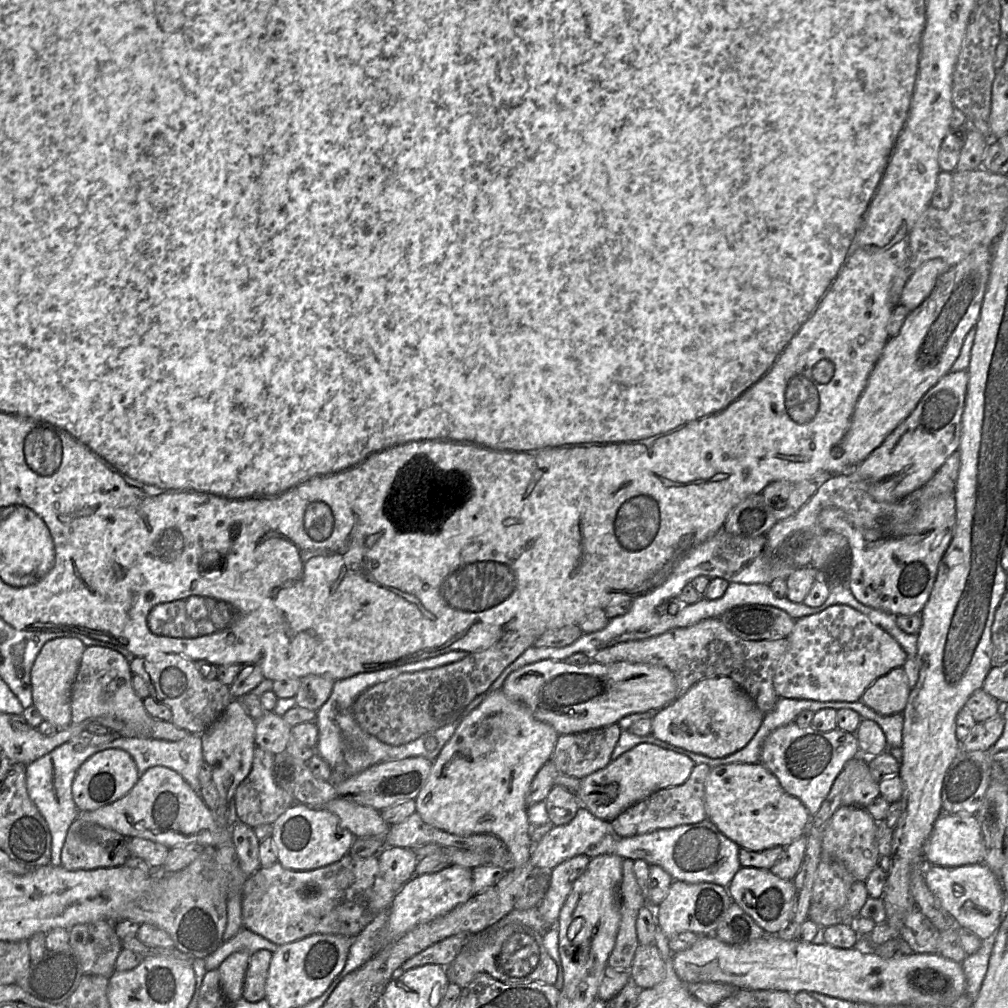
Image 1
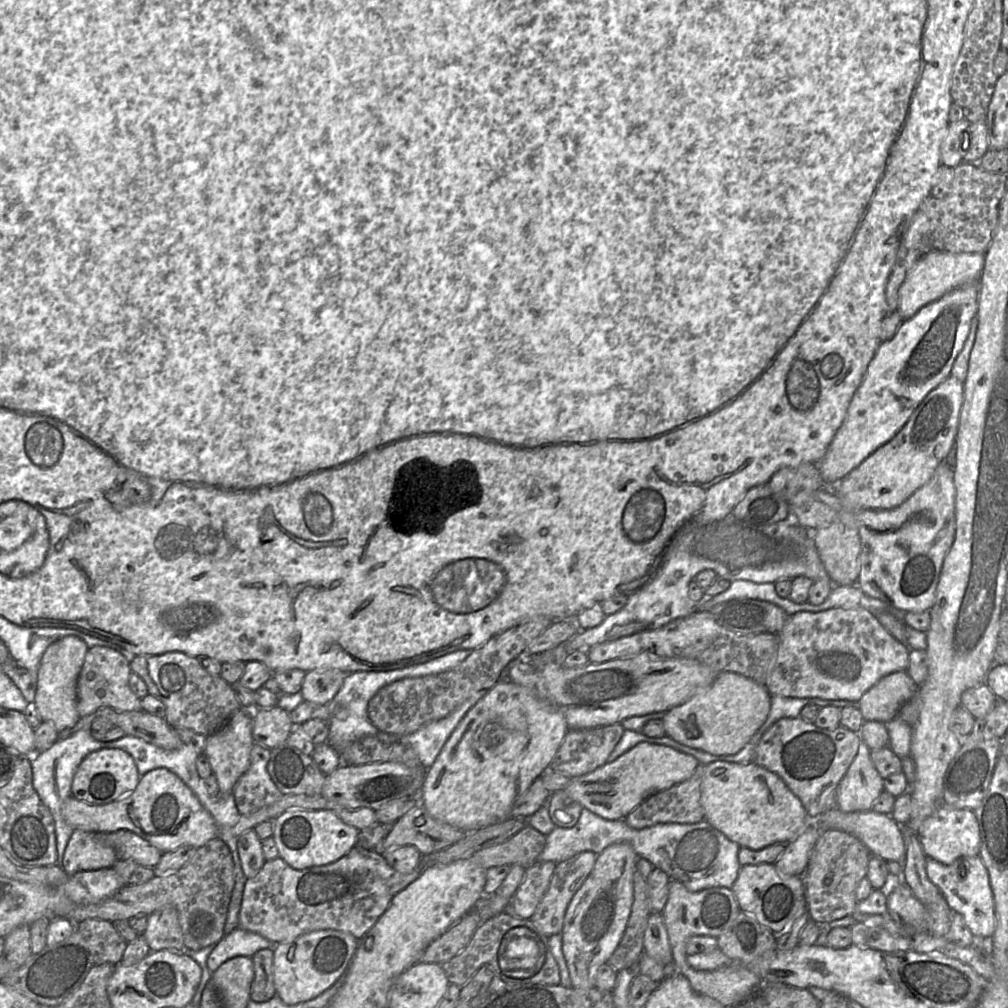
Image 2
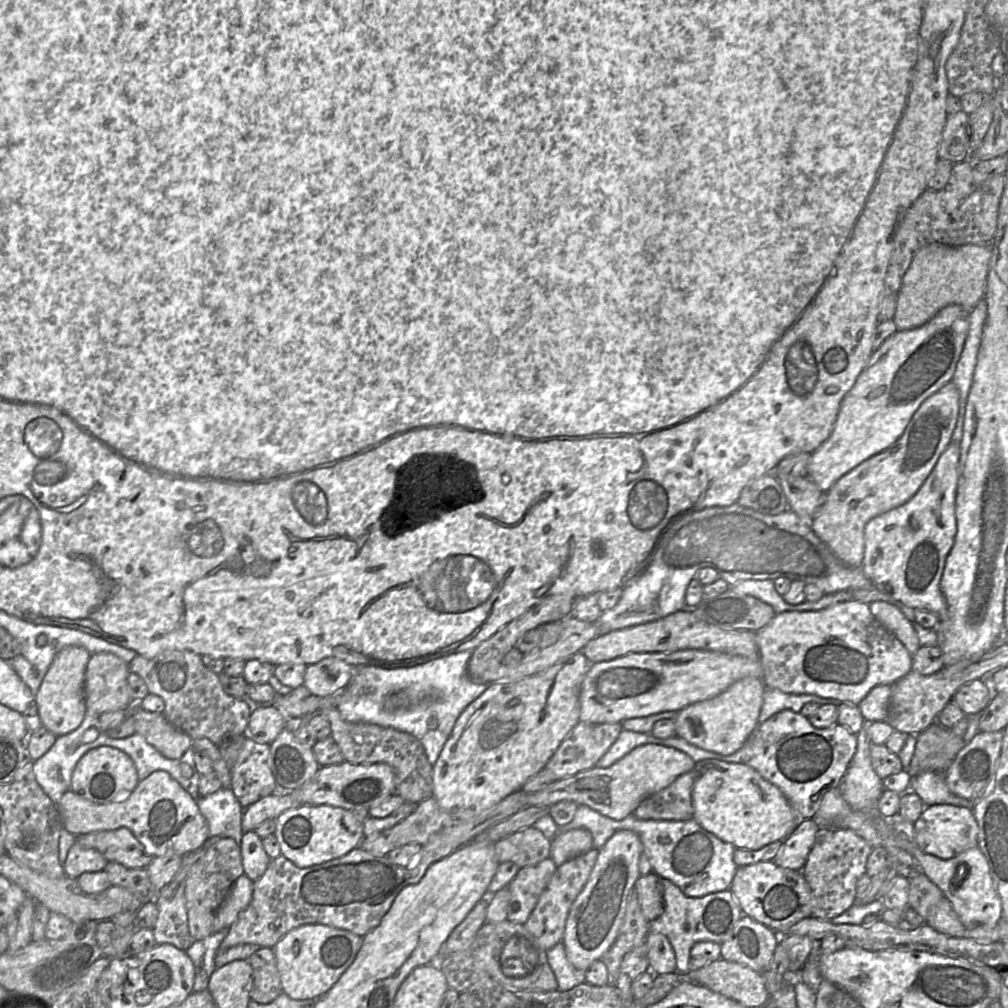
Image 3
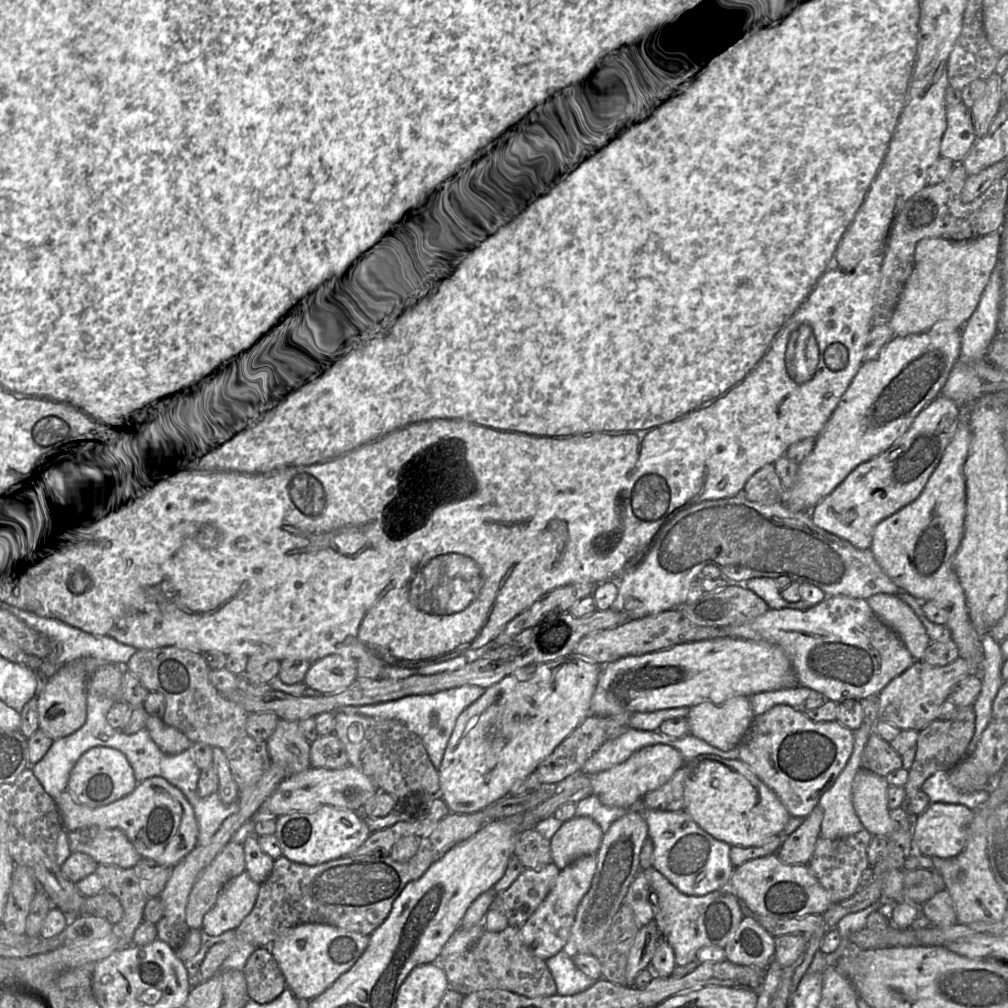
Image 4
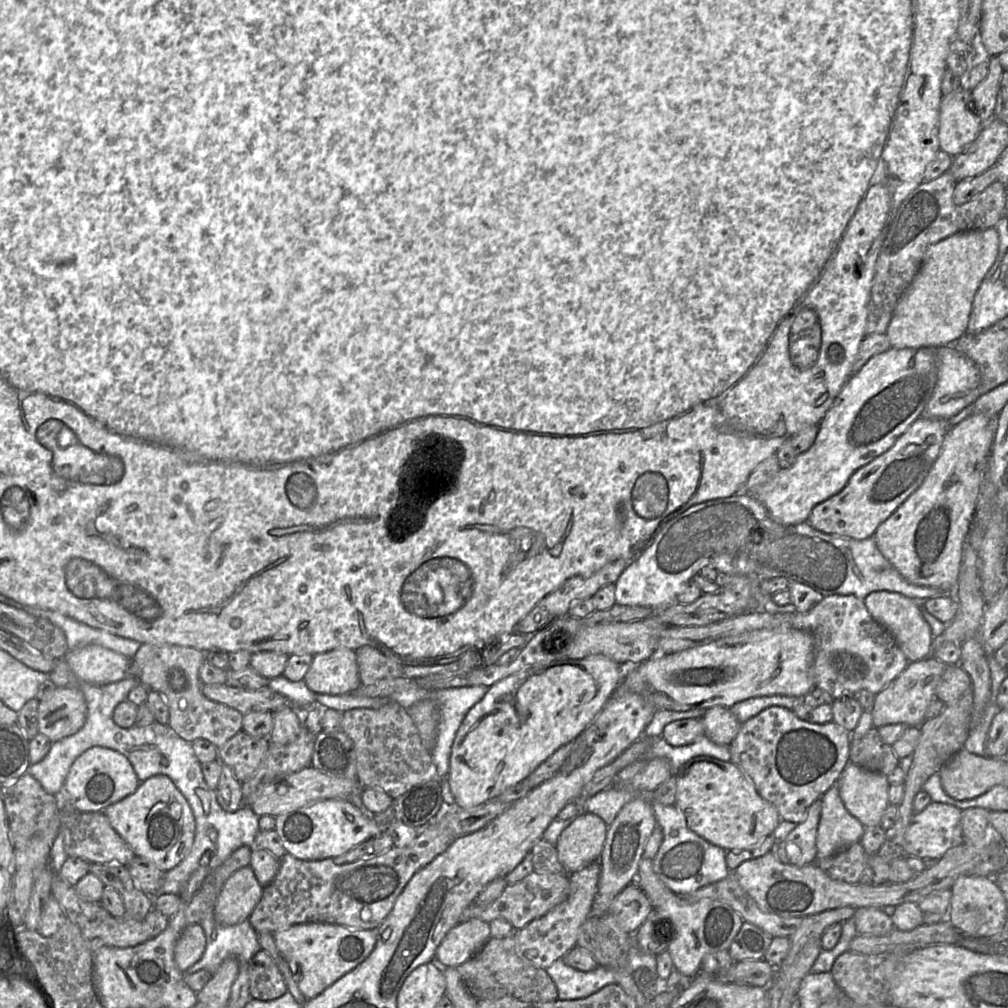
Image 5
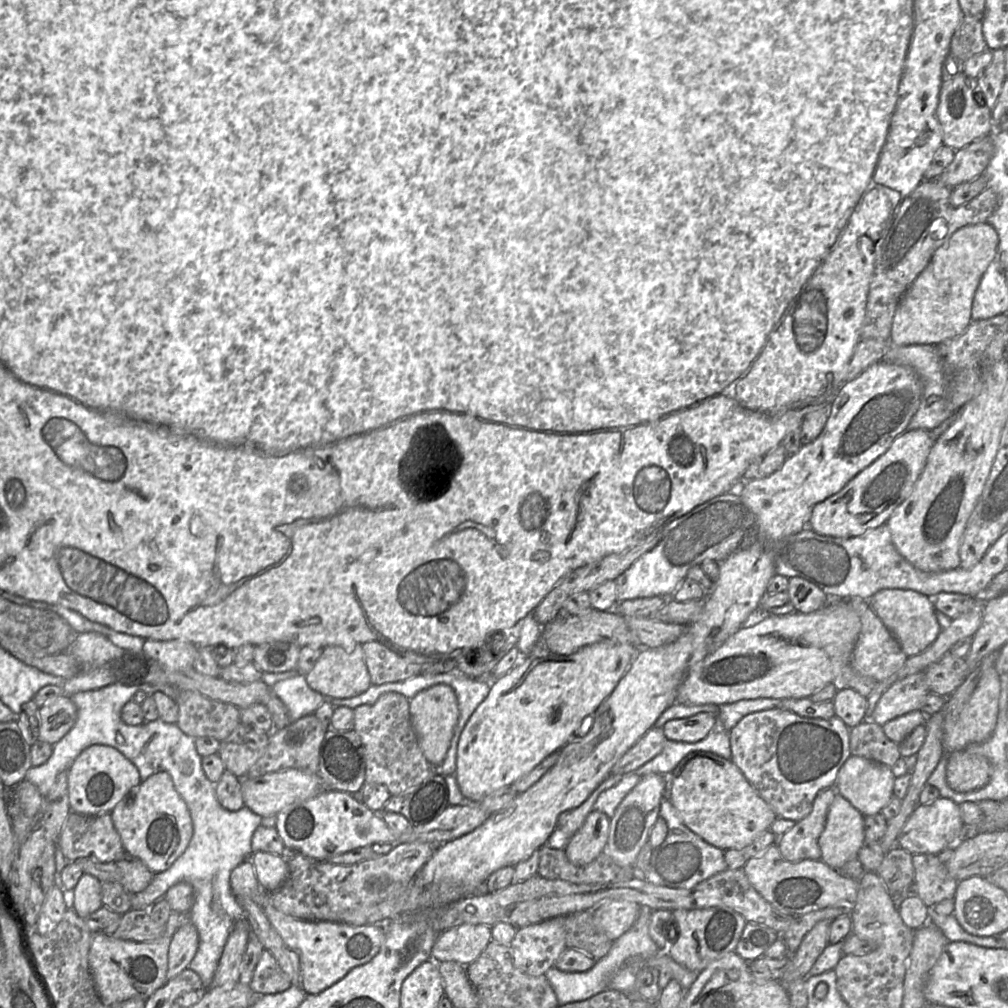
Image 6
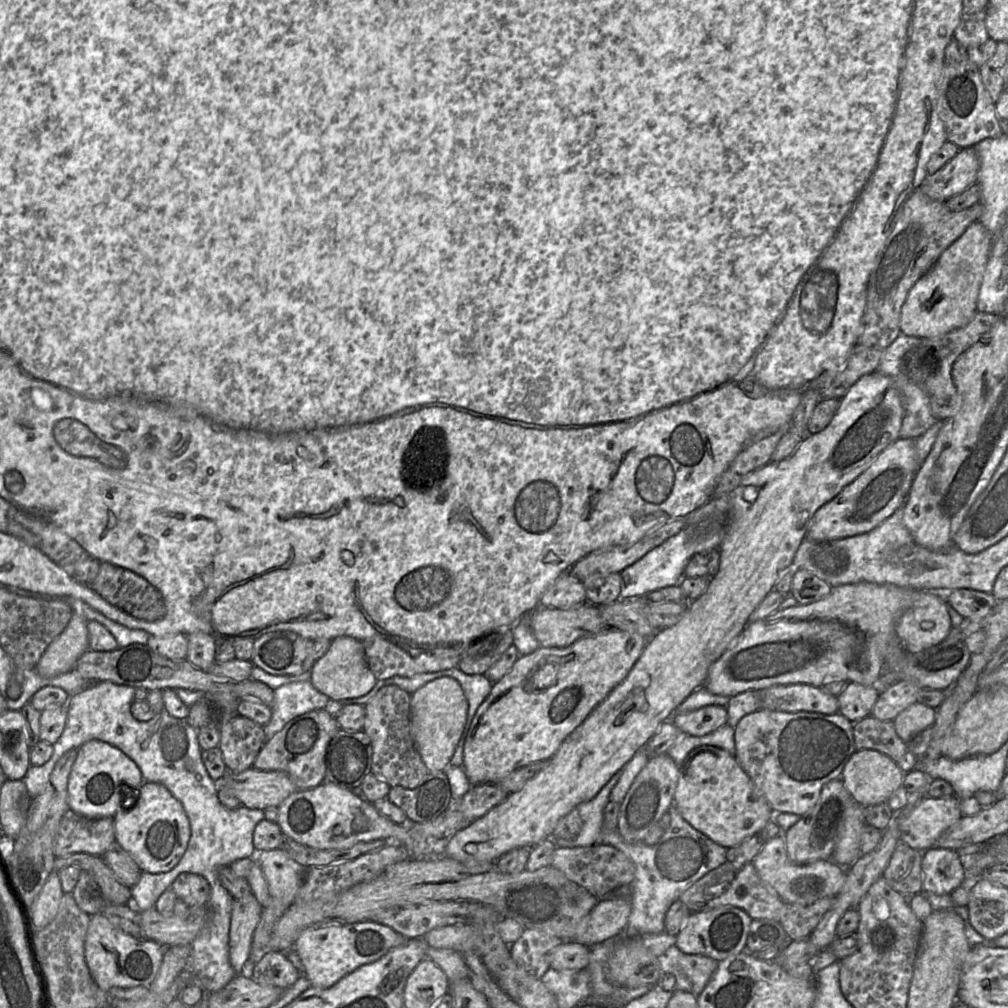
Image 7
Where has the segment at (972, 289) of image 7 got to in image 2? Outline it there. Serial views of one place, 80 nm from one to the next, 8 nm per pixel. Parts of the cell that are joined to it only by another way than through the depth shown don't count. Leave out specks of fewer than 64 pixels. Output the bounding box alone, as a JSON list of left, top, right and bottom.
[898,250,985,320]

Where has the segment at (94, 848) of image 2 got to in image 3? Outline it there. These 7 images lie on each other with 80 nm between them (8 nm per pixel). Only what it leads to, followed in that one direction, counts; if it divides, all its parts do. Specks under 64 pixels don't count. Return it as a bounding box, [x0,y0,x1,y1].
[63,842,108,879]

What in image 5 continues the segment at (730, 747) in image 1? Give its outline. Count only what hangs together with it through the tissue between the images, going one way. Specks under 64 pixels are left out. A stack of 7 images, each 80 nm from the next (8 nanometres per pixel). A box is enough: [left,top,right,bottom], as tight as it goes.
[701,706,741,746]

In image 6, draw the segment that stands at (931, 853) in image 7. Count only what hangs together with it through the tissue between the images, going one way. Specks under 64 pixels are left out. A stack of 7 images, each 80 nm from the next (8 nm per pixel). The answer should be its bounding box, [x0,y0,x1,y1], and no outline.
[912,854,958,907]

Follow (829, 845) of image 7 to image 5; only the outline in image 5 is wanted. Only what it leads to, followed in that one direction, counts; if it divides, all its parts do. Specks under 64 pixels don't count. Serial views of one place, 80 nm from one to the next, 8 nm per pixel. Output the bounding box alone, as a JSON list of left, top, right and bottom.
[774,798,822,867]

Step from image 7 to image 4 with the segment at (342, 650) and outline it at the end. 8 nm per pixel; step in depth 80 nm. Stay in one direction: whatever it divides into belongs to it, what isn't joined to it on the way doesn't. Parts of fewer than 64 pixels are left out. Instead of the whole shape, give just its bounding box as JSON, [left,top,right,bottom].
[303,654,356,694]

